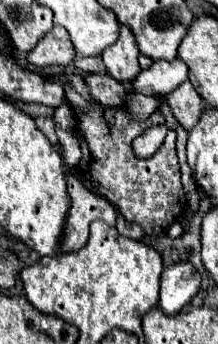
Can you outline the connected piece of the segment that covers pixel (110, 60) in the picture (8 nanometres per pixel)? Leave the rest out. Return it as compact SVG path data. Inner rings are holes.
M119 24L119 40L103 52L103 62L107 66L107 72L115 80L119 82L133 80L141 72L137 62L139 54L141 52L139 52L139 46L135 44L133 32L127 26Z

